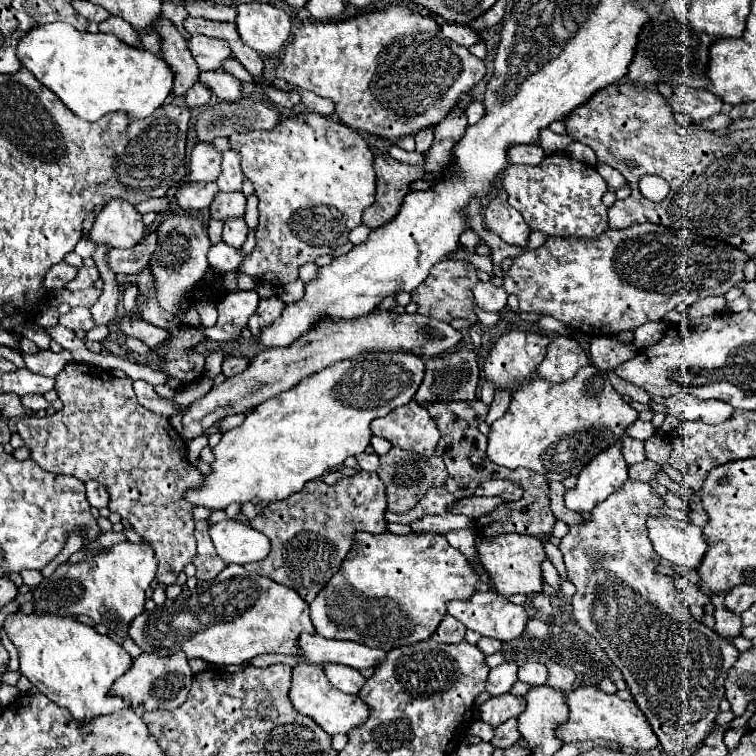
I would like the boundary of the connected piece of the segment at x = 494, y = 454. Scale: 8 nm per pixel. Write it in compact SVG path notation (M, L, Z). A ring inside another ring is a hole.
M588 363L566 383L550 383L548 379L534 377L522 389L514 391L510 407L504 413L504 417L492 423L486 453L494 463L502 467L508 469L528 467L532 471L546 475L548 481L564 481L570 475L578 475L582 467L586 467L586 463L590 463L590 459L596 457L602 449L612 447L616 441L620 441L626 429L636 419L638 411L622 401L622 397L610 383L607 372L600 371L598 367Z

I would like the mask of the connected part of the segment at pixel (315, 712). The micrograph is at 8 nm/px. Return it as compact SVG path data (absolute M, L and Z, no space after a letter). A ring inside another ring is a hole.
M300 661L292 669L290 699L292 699L292 705L300 713L312 717L328 735L336 735L336 733L348 735L348 731L352 731L352 727L360 727L362 723L366 723L366 719L370 715L370 707L366 707L366 703L358 695L346 695L346 693L340 693L338 689L330 687L330 681L326 679L322 667L314 665L314 663Z

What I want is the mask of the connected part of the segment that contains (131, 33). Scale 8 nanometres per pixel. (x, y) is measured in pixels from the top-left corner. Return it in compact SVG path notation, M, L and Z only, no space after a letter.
M110 17L106 21L100 23L100 31L102 33L112 33L116 35L122 43L130 45L130 47L138 47L138 33L130 27L130 23L126 23L124 19L118 17Z

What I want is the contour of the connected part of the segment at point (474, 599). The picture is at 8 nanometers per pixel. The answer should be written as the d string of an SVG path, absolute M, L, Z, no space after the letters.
M476 591L466 601L450 601L448 603L448 613L452 617L456 617L466 629L478 631L480 635L494 637L494 639L500 639L500 641L516 639L522 633L522 629L528 621L528 613L526 613L524 607L520 607L516 603L510 603L510 599L506 599L506 597L502 597L494 591Z

